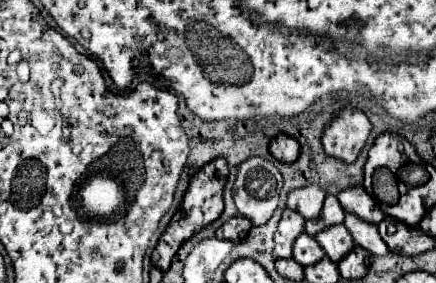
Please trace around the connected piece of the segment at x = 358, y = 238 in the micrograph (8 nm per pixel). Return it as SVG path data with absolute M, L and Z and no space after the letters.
M346 214L344 226L350 230L350 234L352 234L352 238L354 238L354 242L356 242L358 246L366 248L366 250L372 252L374 256L388 254L388 248L386 248L386 244L382 242L376 224L366 224L366 222L358 220L358 216Z

